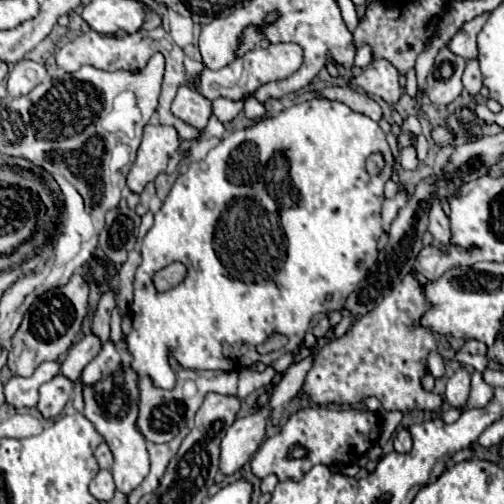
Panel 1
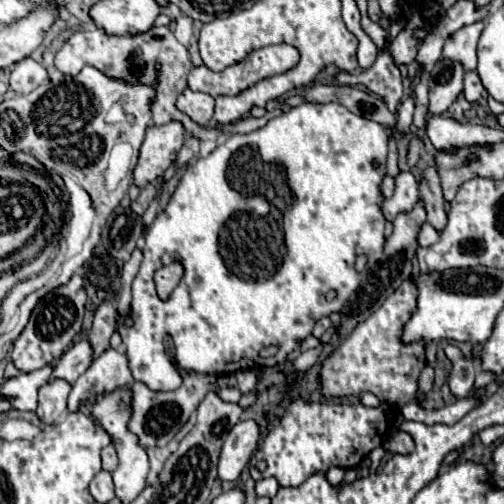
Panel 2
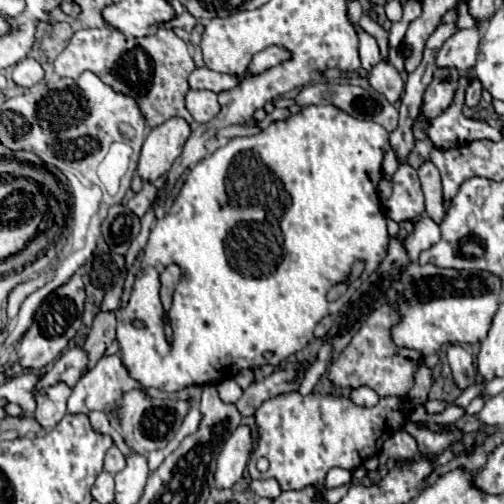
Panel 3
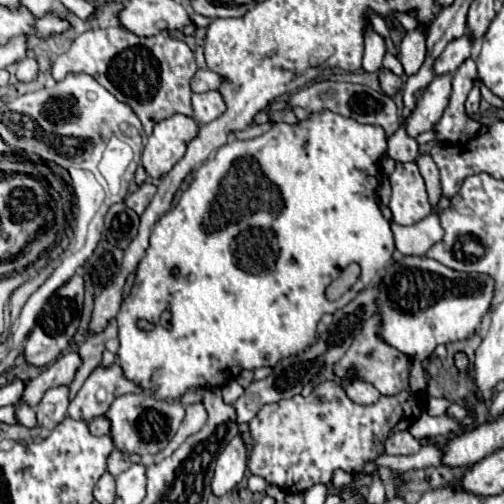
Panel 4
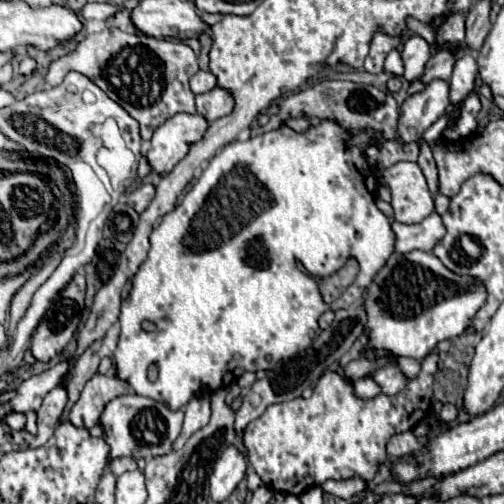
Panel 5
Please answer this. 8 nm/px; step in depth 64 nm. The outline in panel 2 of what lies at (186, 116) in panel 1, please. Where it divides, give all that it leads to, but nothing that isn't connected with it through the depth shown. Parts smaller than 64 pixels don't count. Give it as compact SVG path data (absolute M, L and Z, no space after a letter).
M186 88L178 96L176 106L200 126L206 126L210 122L210 118L214 116L214 96L210 96L206 92L194 92L194 90Z

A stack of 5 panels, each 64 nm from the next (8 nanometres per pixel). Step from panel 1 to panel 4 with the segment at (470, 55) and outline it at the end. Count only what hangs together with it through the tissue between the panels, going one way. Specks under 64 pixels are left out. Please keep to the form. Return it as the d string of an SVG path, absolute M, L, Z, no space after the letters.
M468 34L462 36L460 40L452 40L452 44L448 44L448 48L444 48L440 58L434 62L434 72L454 74L458 66L470 56L470 46L472 46L472 40Z

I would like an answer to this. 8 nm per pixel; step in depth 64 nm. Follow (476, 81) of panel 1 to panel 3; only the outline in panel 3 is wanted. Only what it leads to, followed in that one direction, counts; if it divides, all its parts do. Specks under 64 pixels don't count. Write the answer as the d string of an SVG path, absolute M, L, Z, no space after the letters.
M472 78L472 80L470 80L470 86L466 88L466 106L468 106L468 108L478 106L478 102L480 102L480 92L482 92L480 80Z

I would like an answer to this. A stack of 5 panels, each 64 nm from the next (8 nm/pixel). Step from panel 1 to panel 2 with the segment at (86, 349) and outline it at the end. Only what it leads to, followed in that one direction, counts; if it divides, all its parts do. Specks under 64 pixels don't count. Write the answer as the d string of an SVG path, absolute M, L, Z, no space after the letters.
M86 340L74 344L70 350L66 350L62 354L62 358L54 364L50 382L56 378L66 380L68 384L74 384L78 380L78 376L82 372L86 372L86 368L92 364L92 348Z

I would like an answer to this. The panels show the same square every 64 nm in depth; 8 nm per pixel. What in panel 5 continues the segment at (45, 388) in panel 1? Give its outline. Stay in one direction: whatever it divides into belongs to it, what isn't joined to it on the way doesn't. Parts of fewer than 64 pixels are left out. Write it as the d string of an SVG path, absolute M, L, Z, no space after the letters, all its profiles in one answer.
M58 386L58 388L54 388L52 392L46 394L40 410L36 412L38 424L46 424L46 426L54 428L60 420L64 406L66 406L66 390L62 386Z

